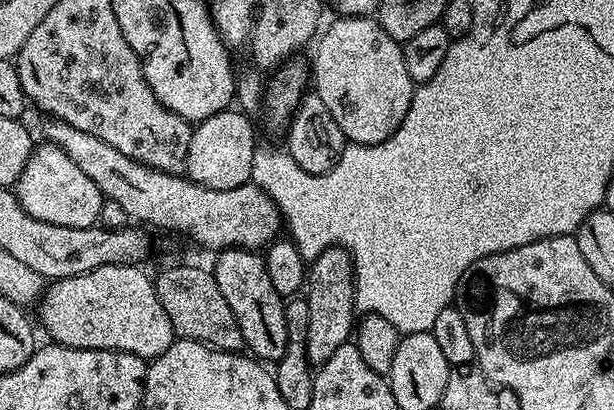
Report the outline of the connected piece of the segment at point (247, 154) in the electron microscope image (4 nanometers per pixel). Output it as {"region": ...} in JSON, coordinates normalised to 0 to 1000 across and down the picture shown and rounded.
{"region":[[[371,266],[322,302],[313,317],[308,344],[303,434],[313,446],[326,446],[329,456],[355,466],[386,461],[394,446],[404,444],[412,412],[419,341],[415,320],[401,288],[407,290],[394,268]]]}

